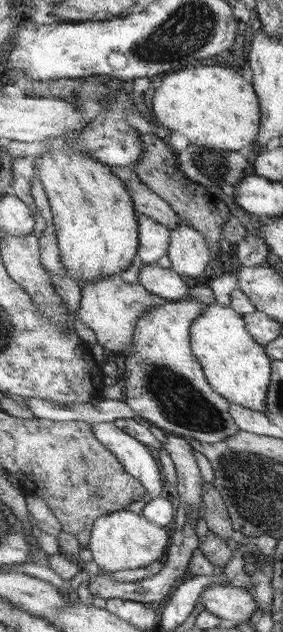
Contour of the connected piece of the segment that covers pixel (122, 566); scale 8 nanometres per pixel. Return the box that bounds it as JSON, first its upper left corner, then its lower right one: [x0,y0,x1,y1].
[89,509,171,573]

